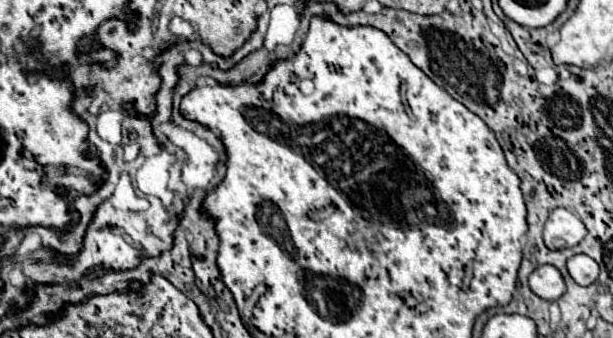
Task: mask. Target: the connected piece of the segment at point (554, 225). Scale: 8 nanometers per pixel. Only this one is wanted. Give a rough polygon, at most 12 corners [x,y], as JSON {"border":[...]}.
{"border":[[554,208],[544,226],[550,250],[576,246],[586,236],[582,220]]}

